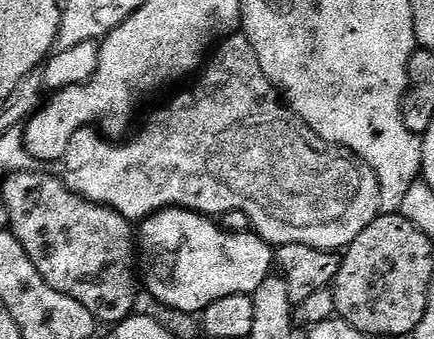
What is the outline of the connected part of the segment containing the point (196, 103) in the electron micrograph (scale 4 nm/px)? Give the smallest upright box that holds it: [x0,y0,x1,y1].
[63,34,381,252]

